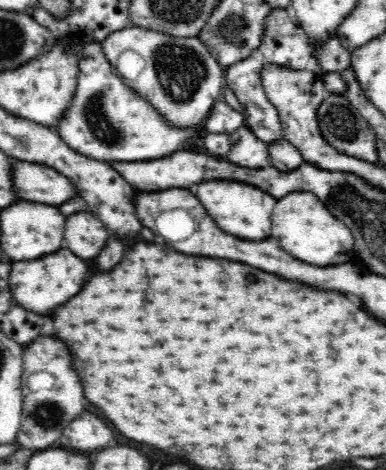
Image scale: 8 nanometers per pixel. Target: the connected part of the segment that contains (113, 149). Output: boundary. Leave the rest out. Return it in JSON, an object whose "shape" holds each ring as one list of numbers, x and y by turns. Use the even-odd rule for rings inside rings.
{"shape":[[84,42,78,68,76,94,54,129,72,150,106,162,158,160,182,150,184,142,197,133,198,127,176,129,168,125,148,100,126,86,118,75,119,68,110,64,100,42]]}

